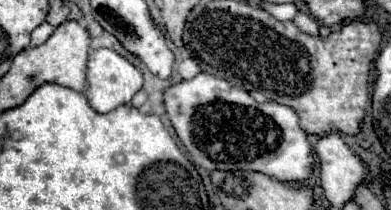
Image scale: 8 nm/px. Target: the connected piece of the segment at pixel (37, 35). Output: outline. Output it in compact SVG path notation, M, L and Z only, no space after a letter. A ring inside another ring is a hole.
M42 22L42 24L32 32L32 46L44 44L44 42L50 38L50 34L52 34L54 30L56 30L54 26L50 26L48 22Z

